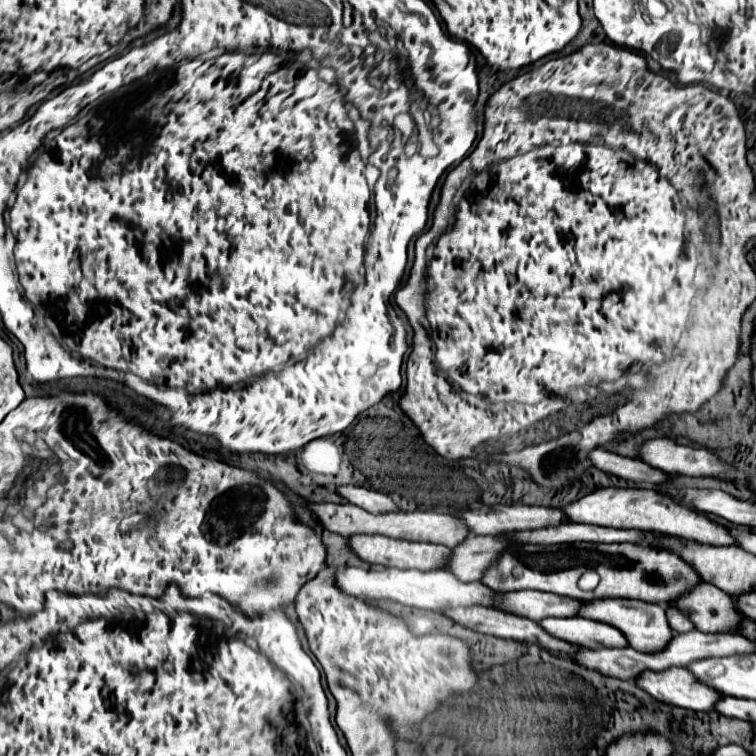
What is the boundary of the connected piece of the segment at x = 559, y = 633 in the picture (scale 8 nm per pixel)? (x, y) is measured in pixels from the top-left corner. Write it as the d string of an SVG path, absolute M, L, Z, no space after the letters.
M546 618L540 626L554 638L584 646L584 648L614 648L628 644L624 634L608 624L600 624L586 618Z

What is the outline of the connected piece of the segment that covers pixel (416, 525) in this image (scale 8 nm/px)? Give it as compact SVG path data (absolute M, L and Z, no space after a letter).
M308 504L308 510L318 518L324 530L336 532L346 536L352 534L382 534L390 538L402 538L412 542L432 542L432 544L444 544L448 548L460 544L468 536L466 528L460 528L456 524L456 518L448 514L436 514L436 512L388 512L388 514L370 514L360 506L354 504Z

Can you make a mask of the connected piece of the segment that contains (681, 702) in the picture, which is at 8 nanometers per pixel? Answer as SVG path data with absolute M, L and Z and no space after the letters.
M666 668L664 672L652 672L646 670L640 676L634 678L636 686L650 694L652 698L700 712L710 712L716 704L716 700L722 698L720 692L712 692L712 688L704 688L704 684L696 684L684 668Z

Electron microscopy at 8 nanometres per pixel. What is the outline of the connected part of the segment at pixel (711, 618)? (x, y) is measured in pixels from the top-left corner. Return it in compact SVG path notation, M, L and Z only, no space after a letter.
M698 582L670 606L678 608L700 632L728 632L726 626L732 620L740 620L740 612L732 608L730 596L708 582Z

